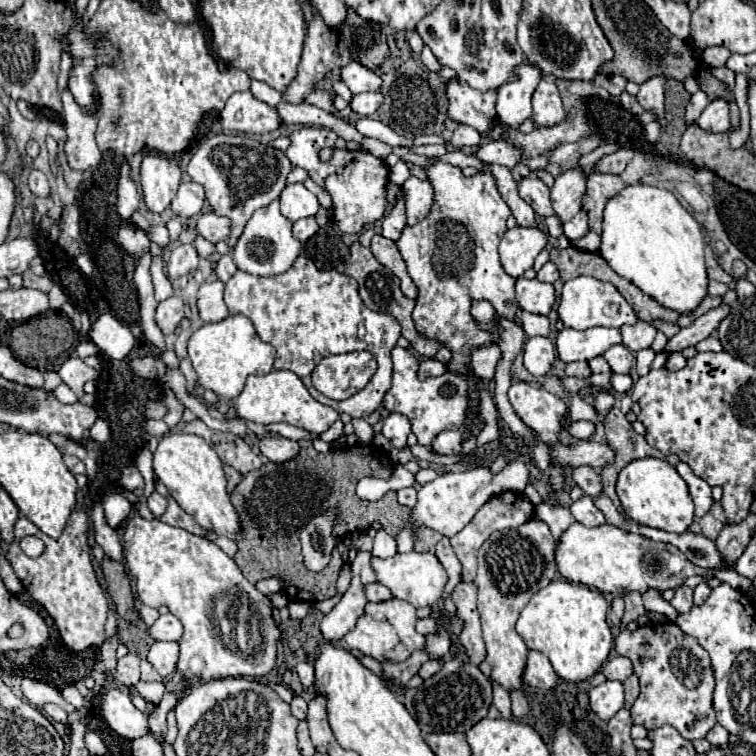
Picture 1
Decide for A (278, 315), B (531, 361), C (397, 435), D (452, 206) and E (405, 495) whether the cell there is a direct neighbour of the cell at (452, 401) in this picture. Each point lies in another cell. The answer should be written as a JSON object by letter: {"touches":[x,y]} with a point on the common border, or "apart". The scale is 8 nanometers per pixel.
{"A":{"touches":[391,375]},"B":"apart","C":{"touches":[405,416]},"D":{"touches":[458,374]},"E":"apart"}

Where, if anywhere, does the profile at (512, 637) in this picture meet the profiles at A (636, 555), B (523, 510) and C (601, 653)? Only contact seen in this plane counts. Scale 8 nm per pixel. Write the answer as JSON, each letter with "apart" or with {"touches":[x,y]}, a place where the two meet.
{"A":{"touches":[555,559]},"B":{"touches":[489,537]},"C":{"touches":[523,608]}}

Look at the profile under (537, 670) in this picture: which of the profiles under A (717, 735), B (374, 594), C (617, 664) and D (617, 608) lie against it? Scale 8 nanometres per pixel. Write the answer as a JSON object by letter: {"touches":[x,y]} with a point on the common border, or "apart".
{"A":"apart","B":"apart","C":"apart","D":"apart"}

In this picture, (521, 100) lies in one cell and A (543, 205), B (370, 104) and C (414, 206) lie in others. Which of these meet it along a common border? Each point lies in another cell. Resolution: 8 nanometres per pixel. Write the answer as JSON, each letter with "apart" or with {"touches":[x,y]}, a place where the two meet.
{"A":"apart","B":"apart","C":"apart"}

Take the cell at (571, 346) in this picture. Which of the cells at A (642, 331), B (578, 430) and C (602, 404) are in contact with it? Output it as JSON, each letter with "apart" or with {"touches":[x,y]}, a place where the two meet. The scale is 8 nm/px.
{"A":{"touches":[621,335]},"B":"apart","C":"apart"}

